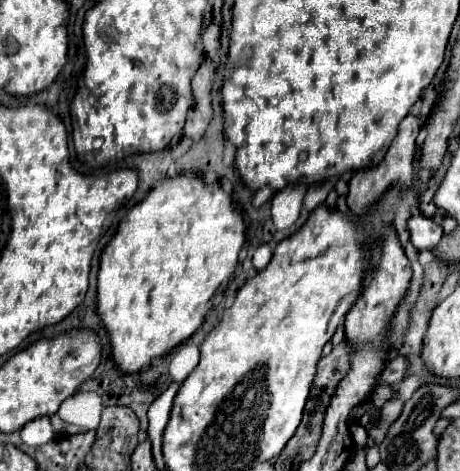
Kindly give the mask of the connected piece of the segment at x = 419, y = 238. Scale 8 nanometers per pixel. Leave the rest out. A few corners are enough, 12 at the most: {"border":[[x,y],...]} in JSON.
{"border":[[423,215],[409,219],[411,243],[431,251],[443,237],[441,225]]}

